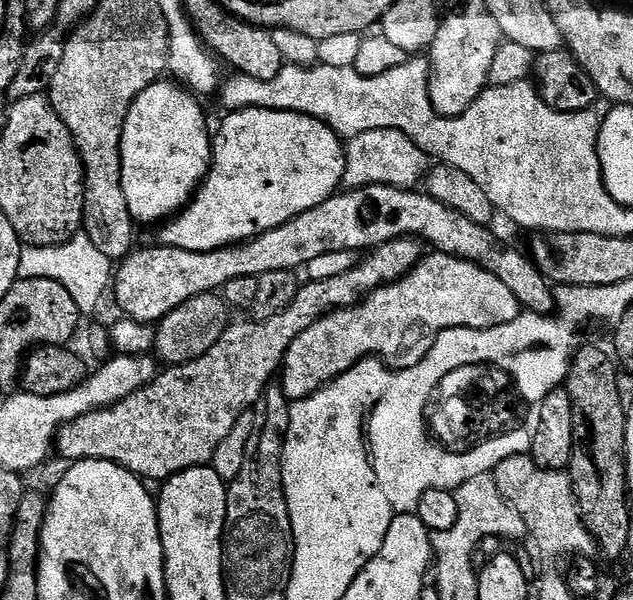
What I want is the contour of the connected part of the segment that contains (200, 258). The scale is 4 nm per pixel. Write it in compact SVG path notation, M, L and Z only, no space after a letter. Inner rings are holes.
M368 185L346 189L329 197L320 207L312 207L284 223L264 231L251 241L225 245L223 249L201 253L155 244L154 249L135 248L117 266L112 281L112 297L118 300L125 316L131 321L157 323L180 303L188 303L196 295L225 290L232 279L244 276L266 277L270 273L294 273L305 270L312 259L328 255L328 251L369 251L401 237L416 237L437 252L463 257L489 270L516 295L519 306L527 313L553 314L556 309L555 286L542 274L533 256L521 253L512 246L502 246L493 228L452 211L444 203L417 188L398 188L392 185Z

